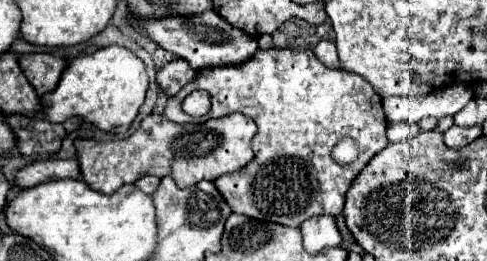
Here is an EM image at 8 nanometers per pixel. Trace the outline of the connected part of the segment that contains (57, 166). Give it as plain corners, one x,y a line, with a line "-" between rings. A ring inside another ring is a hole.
50,158
50,160
40,160
34,164
28,164
26,168
22,168
16,174
16,184
20,188
34,188
38,184
56,180
56,178
80,178
80,170
78,170
78,162
76,160
58,160
58,158

